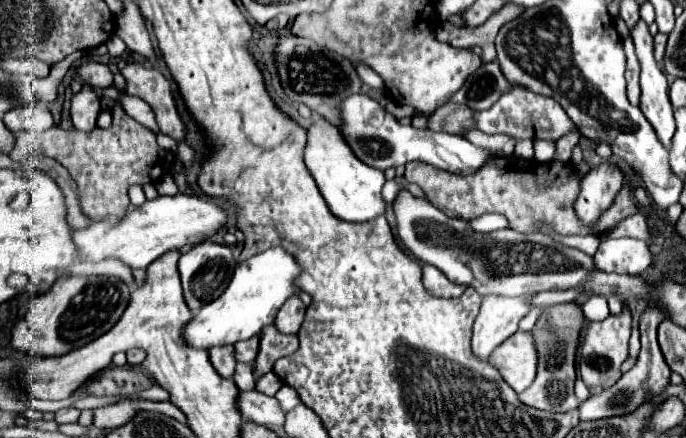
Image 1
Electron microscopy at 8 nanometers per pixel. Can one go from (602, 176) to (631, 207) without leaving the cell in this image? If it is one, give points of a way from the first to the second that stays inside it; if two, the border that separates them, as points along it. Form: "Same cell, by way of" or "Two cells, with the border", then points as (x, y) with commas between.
Two cells, with the border (590, 230), (600, 222), (600, 218), (604, 216), (605, 211), (611, 205), (614, 205), (615, 197), (625, 186)

